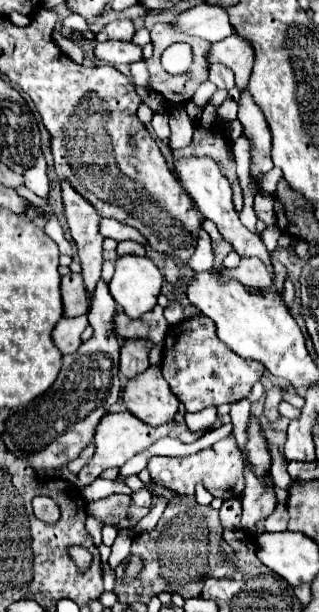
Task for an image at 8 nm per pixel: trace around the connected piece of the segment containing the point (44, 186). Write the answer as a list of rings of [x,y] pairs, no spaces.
[[[44,156],[38,158],[38,164],[34,164],[34,168],[30,168],[26,174],[24,174],[24,180],[26,180],[26,188],[32,190],[36,196],[48,200],[48,192],[50,192],[50,180],[46,176],[46,160]]]

